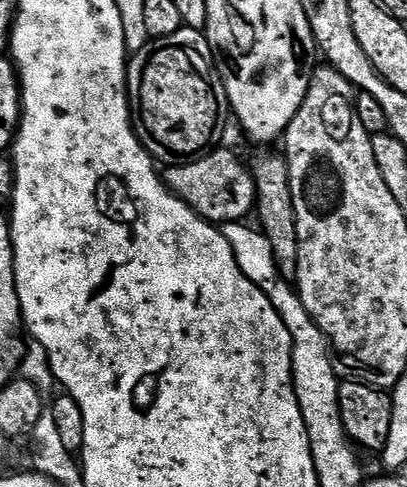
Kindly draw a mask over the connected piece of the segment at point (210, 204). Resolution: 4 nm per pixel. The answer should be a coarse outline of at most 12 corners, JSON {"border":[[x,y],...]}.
{"border":[[218,149],[166,166],[166,187],[214,225],[257,206],[250,168]]}

